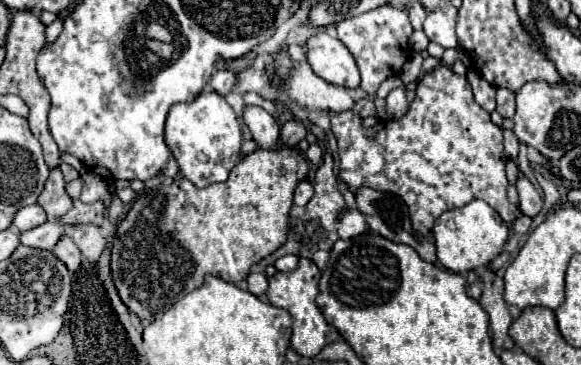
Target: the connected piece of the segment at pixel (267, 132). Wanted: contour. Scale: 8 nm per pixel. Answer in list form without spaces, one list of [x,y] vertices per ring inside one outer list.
[[[245,106],[243,122],[249,126],[253,140],[257,142],[257,148],[261,150],[273,150],[279,138],[279,124],[277,120],[259,106]]]

